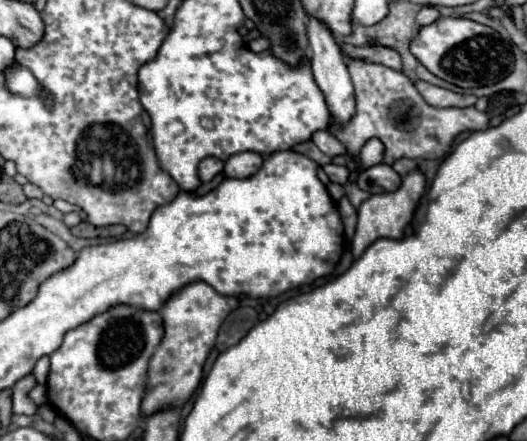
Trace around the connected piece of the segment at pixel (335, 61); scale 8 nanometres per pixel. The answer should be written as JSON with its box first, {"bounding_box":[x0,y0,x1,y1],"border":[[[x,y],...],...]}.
{"bounding_box":[308,18,356,124],"border":[[[310,18],[308,24],[308,40],[312,46],[312,72],[314,72],[314,80],[318,84],[318,88],[324,94],[324,100],[328,104],[330,110],[330,118],[334,124],[346,124],[356,110],[356,100],[354,100],[354,86],[346,68],[346,60],[342,56],[340,46],[334,40],[334,34],[316,18]]]}

